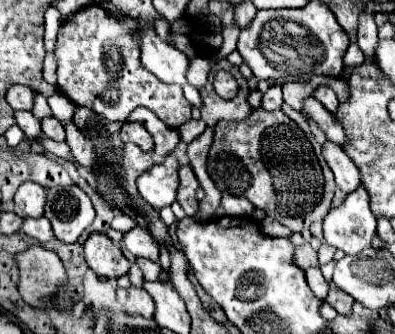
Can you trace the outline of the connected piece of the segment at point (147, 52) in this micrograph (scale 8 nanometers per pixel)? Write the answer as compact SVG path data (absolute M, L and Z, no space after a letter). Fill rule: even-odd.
M141 25L139 35L141 35L141 45L139 45L141 65L147 71L155 73L165 83L185 85L187 83L185 71L189 59L181 51L171 47L167 41L159 39L153 25Z

